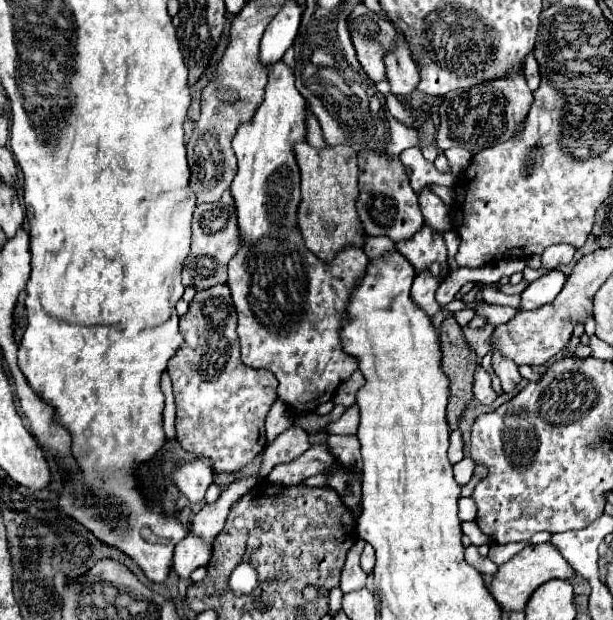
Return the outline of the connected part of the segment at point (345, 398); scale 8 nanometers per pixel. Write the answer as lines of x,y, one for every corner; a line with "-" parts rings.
355,371
343,385
339,385
339,389
335,391
335,397
333,397
333,403
339,403
339,405
345,405
345,407
351,407
355,405
355,393
357,389
365,383
363,375
359,371

